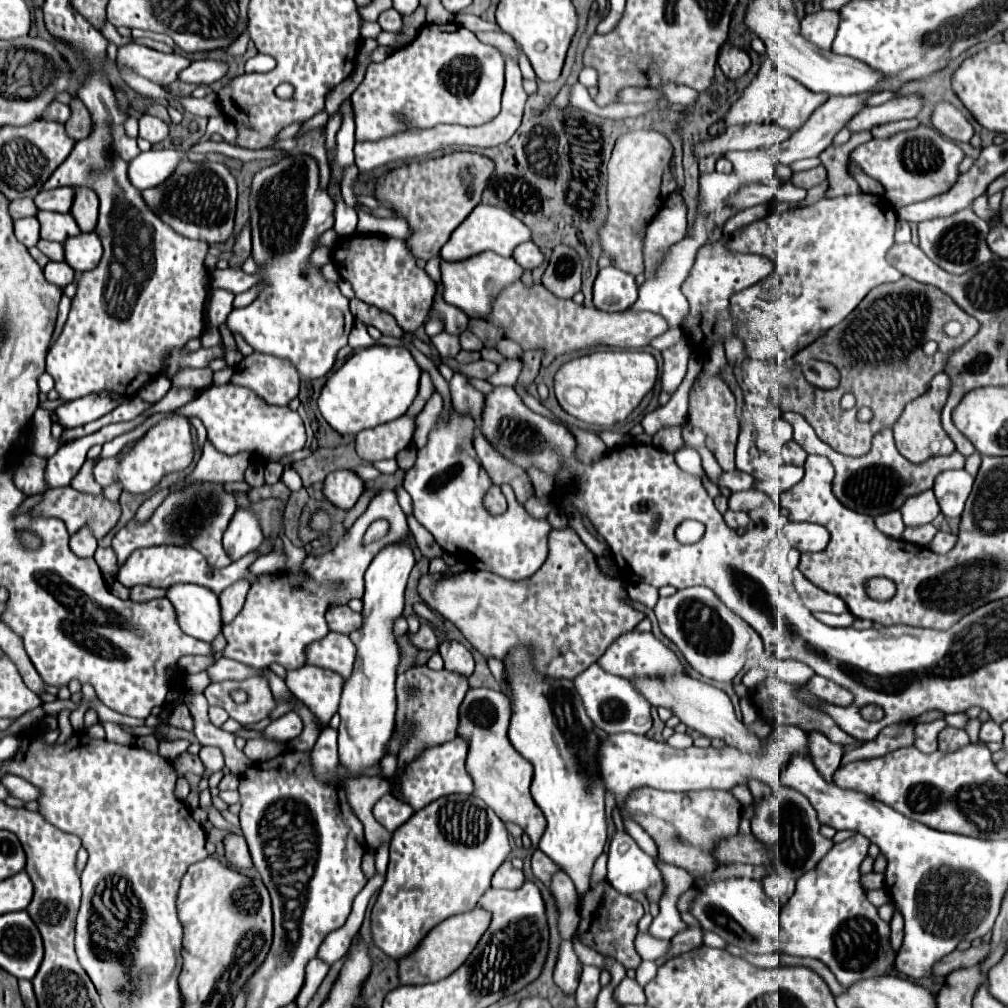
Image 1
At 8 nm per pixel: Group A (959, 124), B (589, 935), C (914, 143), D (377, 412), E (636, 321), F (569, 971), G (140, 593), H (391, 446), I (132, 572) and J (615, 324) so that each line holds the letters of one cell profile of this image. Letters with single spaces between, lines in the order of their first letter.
A
B
C
D
E J
F
G
H
I

